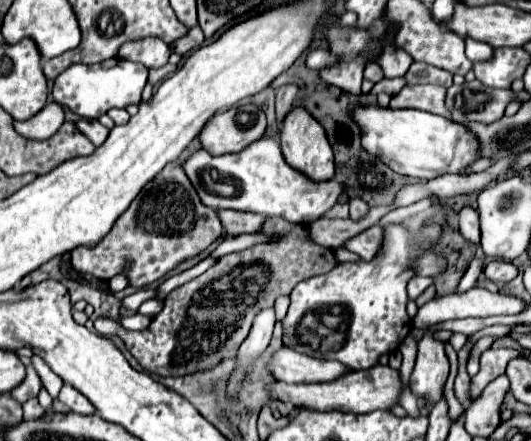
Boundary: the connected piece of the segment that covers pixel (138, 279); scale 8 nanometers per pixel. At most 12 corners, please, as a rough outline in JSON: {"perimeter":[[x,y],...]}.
{"perimeter":[[168,163],[72,265],[108,281],[158,281],[264,217],[206,207]]}

